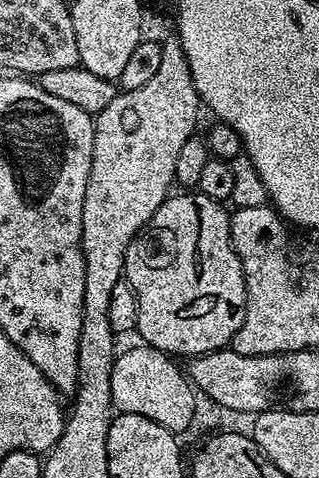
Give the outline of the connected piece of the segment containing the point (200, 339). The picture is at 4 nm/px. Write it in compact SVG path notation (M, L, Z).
M177 194L167 196L166 201L160 206L160 210L156 210L156 214L152 214L152 218L145 224L137 238L130 243L126 251L126 271L124 273L125 279L136 294L136 302L138 303L138 327L136 332L137 335L142 335L142 338L140 338L141 343L150 345L156 350L166 353L171 358L179 358L178 356L193 358L225 349L233 341L236 330L240 330L246 313L246 279L244 278L244 270L240 266L240 258L236 254L236 250L230 244L231 213L229 211L225 212L222 209L225 207L219 201L210 197L201 194L182 195L186 196L177 196Z

